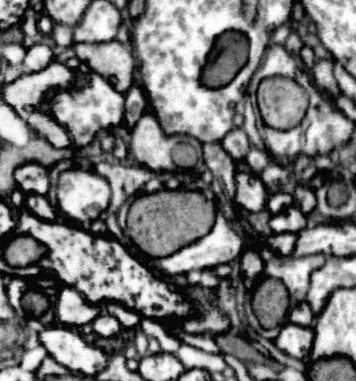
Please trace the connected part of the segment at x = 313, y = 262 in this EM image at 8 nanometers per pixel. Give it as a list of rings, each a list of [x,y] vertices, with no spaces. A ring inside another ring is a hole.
[[[322,253],[300,257],[300,259],[274,255],[264,267],[264,275],[280,279],[290,293],[290,305],[298,305],[306,299],[312,271],[320,269],[324,265],[324,261],[326,261],[326,257]]]

